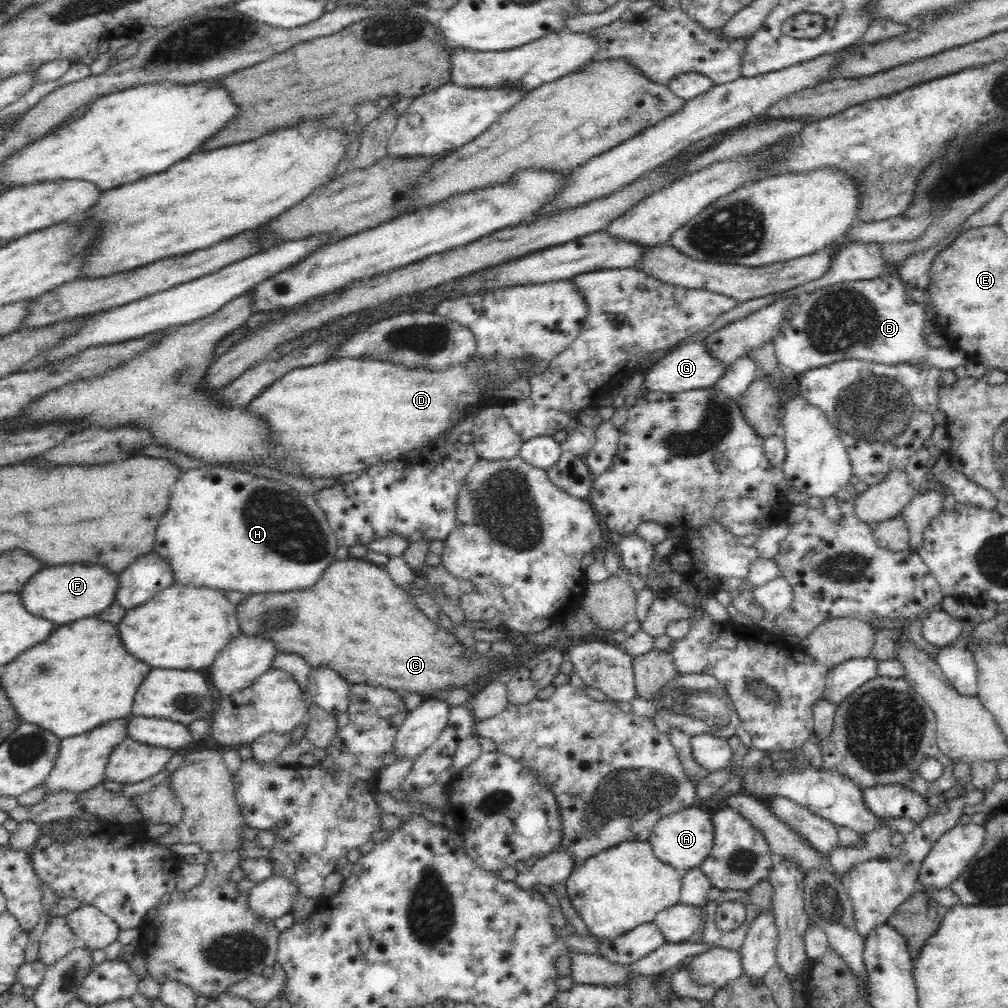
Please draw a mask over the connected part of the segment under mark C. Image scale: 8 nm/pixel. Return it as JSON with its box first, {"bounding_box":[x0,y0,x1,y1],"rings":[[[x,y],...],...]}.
{"bounding_box":[234,558,510,698],"rings":[[[337,558],[324,568],[320,580],[308,590],[250,594],[236,604],[234,611],[240,634],[268,639],[274,643],[276,652],[304,657],[312,669],[330,668],[351,684],[380,685],[397,692],[418,692],[418,695],[431,698],[436,690],[452,684],[456,688],[468,686],[474,691],[488,677],[510,666],[510,660],[503,655],[480,655],[475,650],[465,650],[454,633],[424,618],[413,595],[394,582],[386,569],[360,558]]]}

